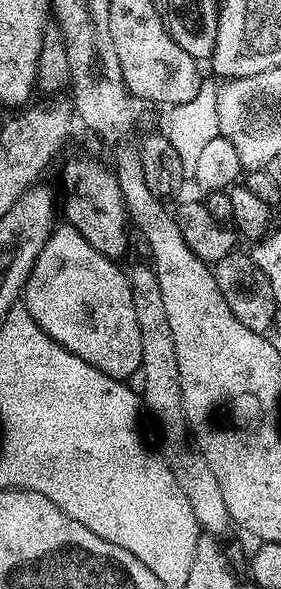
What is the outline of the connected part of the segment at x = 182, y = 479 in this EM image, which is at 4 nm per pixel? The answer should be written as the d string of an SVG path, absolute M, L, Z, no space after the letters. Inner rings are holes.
M150 263L135 264L126 269L127 281L133 294L133 310L137 310L137 326L141 326L141 368L145 370L146 383L141 393L142 403L155 415L159 428L163 431L163 461L173 470L177 486L189 498L193 514L200 529L206 533L223 532L229 528L229 517L225 498L221 495L221 486L209 470L209 462L195 447L187 427L187 415L181 394L181 374L177 370L177 350L173 346L173 330L169 330L169 317L165 314L165 302L161 295L161 286L157 274Z

